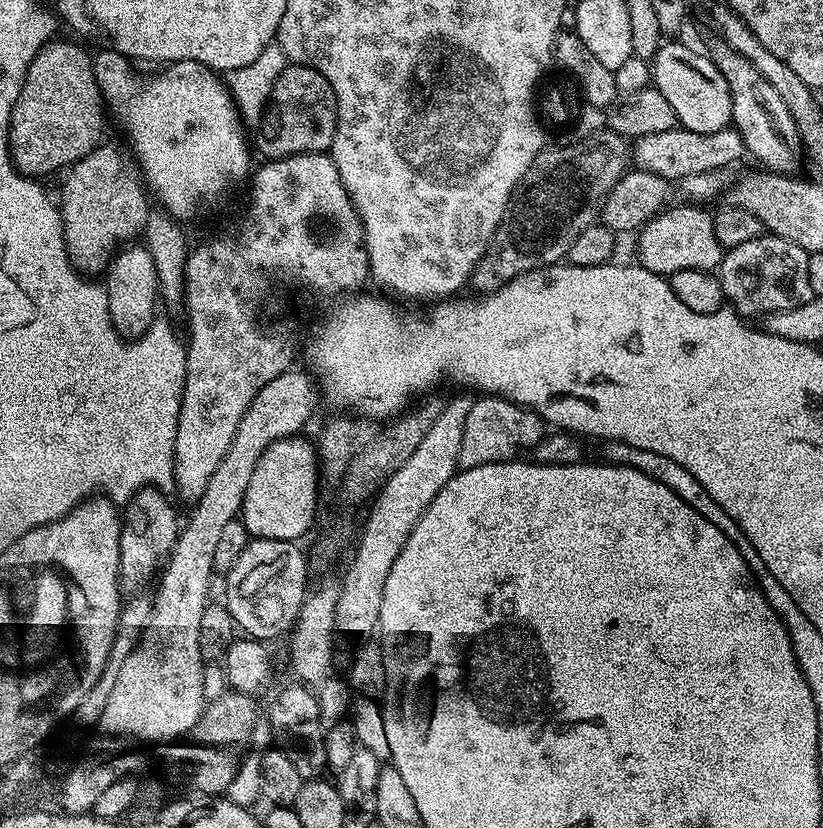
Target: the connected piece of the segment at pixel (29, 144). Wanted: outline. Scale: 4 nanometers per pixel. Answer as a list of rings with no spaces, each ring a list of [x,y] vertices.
[[[53,38],[41,46],[35,58],[30,62],[28,73],[24,75],[24,85],[18,98],[12,104],[10,126],[8,127],[8,149],[12,165],[25,176],[45,178],[51,172],[67,170],[92,153],[92,149],[101,143],[100,135],[104,132],[106,105],[104,95],[96,81],[92,69],[93,57],[87,56],[79,43],[71,44],[68,40]]]

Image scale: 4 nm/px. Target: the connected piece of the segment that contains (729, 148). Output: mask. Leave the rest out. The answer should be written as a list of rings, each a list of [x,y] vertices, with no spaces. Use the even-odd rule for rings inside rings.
[[[677,126],[674,130],[666,130],[666,134],[639,137],[634,144],[635,167],[641,172],[658,174],[669,182],[679,182],[690,174],[728,170],[745,156],[742,134],[738,134],[735,126],[714,130],[714,134],[694,134],[694,130]]]

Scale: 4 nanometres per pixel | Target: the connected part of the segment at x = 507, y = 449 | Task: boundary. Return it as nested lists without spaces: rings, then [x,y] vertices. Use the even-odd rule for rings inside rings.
[[[481,395],[473,399],[466,426],[462,430],[462,450],[458,461],[461,469],[487,464],[504,464],[527,453],[546,435],[546,425],[540,415],[523,408],[503,396]],[[524,452],[524,453],[520,453]]]

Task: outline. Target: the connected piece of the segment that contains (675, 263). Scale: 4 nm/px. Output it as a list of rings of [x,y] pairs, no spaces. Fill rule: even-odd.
[[[704,206],[672,207],[665,207],[664,211],[639,229],[635,239],[640,267],[665,278],[672,277],[678,270],[710,272],[719,269],[722,249],[714,234],[713,213],[707,212]]]

